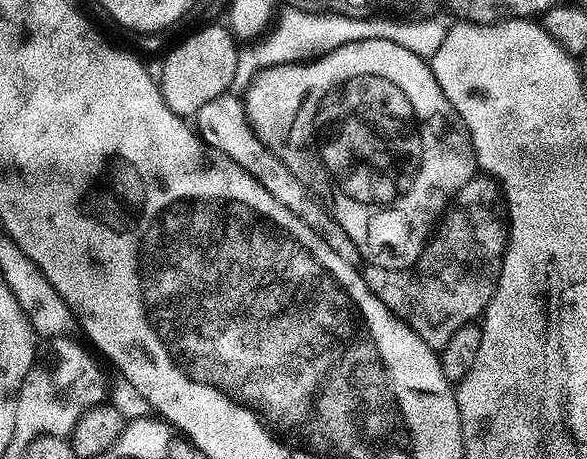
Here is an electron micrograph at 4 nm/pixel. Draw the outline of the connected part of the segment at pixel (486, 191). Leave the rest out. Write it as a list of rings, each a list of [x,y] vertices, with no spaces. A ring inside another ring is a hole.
[[[474,177],[461,188],[457,204],[443,215],[414,266],[406,270],[362,267],[369,292],[436,352],[443,351],[457,332],[478,323],[487,313],[493,292],[497,292],[507,251],[507,226],[501,217],[500,203],[495,203],[500,198],[500,187],[490,177]]]

